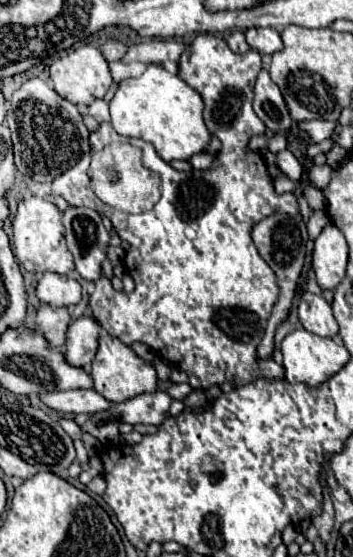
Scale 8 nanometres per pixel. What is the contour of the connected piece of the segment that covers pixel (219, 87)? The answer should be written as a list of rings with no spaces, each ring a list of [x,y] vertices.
[[[198,35],[186,47],[180,59],[180,77],[204,97],[206,127],[212,131],[212,135],[216,135],[222,141],[222,149],[218,151],[210,171],[196,171],[196,169],[192,169],[190,173],[176,171],[170,163],[160,159],[160,155],[152,149],[150,143],[142,139],[120,137],[110,121],[100,123],[98,129],[90,133],[90,143],[96,149],[102,149],[112,141],[128,141],[144,149],[142,157],[144,165],[160,173],[162,179],[160,185],[162,197],[150,211],[132,215],[104,205],[90,187],[89,154],[84,154],[72,169],[62,173],[52,183],[52,195],[62,195],[74,207],[92,207],[100,215],[106,215],[112,221],[120,239],[130,243],[124,267],[132,275],[136,289],[132,293],[118,293],[112,289],[108,279],[98,279],[96,291],[90,295],[90,307],[96,321],[110,335],[118,337],[126,345],[132,345],[134,341],[146,343],[158,355],[168,359],[174,367],[182,369],[188,375],[188,385],[192,389],[208,389],[210,385],[224,383],[228,379],[236,379],[238,385],[244,385],[256,377],[280,379],[284,375],[282,365],[274,361],[256,361],[256,347],[264,337],[264,327],[272,313],[272,307],[280,297],[280,287],[270,265],[258,255],[250,231],[262,217],[268,217],[272,211],[284,211],[288,215],[294,215],[298,211],[298,201],[294,193],[278,195],[274,191],[264,159],[256,153],[250,153],[246,147],[252,135],[264,135],[266,131],[264,123],[260,123],[260,119],[252,109],[252,85],[256,83],[256,75],[260,71],[262,71],[260,53],[256,51],[248,51],[244,55],[232,53],[224,39],[208,35]]]

